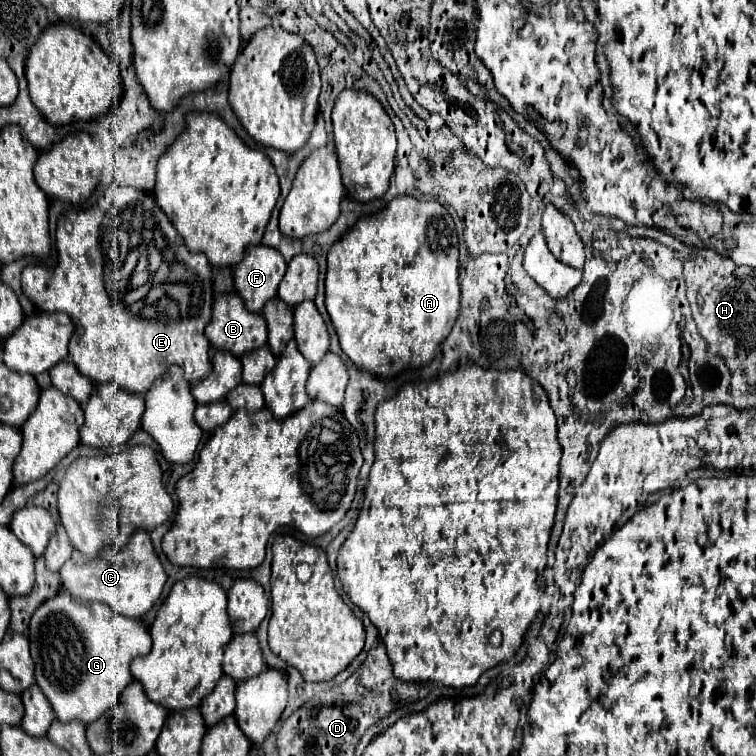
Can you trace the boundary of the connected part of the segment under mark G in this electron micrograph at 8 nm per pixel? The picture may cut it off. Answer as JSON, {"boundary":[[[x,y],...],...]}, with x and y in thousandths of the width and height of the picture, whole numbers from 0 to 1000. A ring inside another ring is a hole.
{"boundary":[[[79,782],[74,790],[58,795],[58,800],[48,806],[40,821],[40,864],[45,872],[48,903],[63,922],[74,951],[85,956],[103,951],[116,959],[127,954],[138,940],[143,940],[156,927],[164,909],[175,903],[172,874],[196,864],[198,856],[201,845],[196,829],[188,821],[159,816],[159,811],[148,811],[148,806],[143,806],[138,798],[111,798],[93,790],[87,782]]]}

